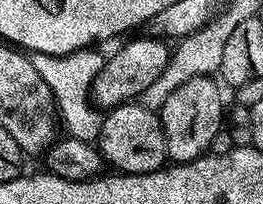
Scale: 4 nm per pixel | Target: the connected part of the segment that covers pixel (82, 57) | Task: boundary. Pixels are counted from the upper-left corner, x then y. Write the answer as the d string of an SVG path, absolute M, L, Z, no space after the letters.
M89 47L80 49L77 53L68 53L65 57L51 57L45 53L31 54L38 75L46 79L46 87L50 87L52 97L56 100L58 121L63 132L74 139L90 142L95 142L99 138L102 120L101 110L90 100L92 84L102 71L106 60L105 54L100 54L98 50L99 48Z

